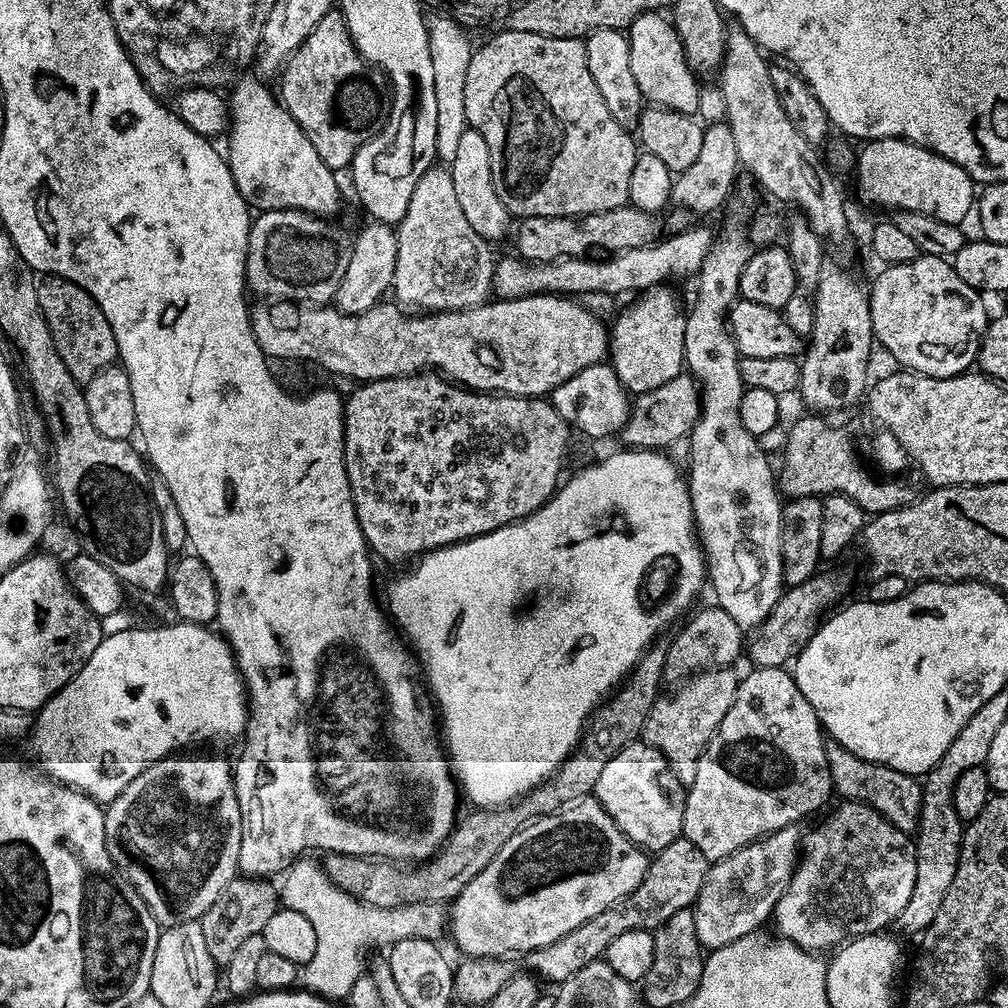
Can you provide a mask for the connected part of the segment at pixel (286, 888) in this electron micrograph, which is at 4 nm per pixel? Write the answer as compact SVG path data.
M296 858L283 873L284 881L278 884L278 900L290 910L298 910L314 926L318 946L314 958L303 965L302 984L309 992L329 1001L343 1001L350 994L354 982L365 975L364 952L371 948L384 948L402 942L406 938L433 939L434 933L424 928L428 920L429 905L405 904L402 908L371 908L358 902L350 894L338 890L334 882L324 873L323 867L312 860Z

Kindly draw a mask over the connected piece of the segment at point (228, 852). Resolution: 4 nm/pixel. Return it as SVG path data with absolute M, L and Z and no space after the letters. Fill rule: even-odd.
M173 754L165 756L163 760L153 760L147 768L142 770L142 774L138 774L138 778L134 778L130 782L130 786L126 786L126 790L122 790L122 794L118 794L118 798L111 800L104 808L106 850L110 850L110 858L116 863L120 875L134 886L134 890L142 898L142 902L146 902L152 917L155 918L157 924L164 928L173 928L176 924L190 924L199 921L200 917L206 914L206 910L210 910L210 906L214 906L214 902L218 902L218 894L222 894L222 890L226 890L226 886L231 880L237 879L240 866L238 854L242 846L244 815L238 806L233 765L224 756L188 755L192 754Z

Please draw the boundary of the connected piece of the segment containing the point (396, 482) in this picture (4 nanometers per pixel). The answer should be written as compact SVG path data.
M439 374L399 376L361 383L353 390L352 397L349 395L344 402L344 461L358 526L365 542L377 557L380 555L384 560L412 562L425 552L433 552L435 548L447 548L449 544L473 540L476 536L490 534L502 526L513 524L515 520L525 520L530 513L537 512L551 498L561 483L560 471L563 470L564 459L568 456L568 435L570 429L562 414L558 414L558 410L554 410L551 402L544 398L473 392Z

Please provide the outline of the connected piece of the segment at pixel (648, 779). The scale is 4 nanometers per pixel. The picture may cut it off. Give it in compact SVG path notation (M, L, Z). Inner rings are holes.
M643 742L627 744L621 752L614 754L610 762L606 762L606 767L602 769L602 775L598 777L594 798L611 814L626 835L631 838L637 846L644 849L649 854L662 851L670 842L681 839L684 831L684 810L679 803L672 801L672 796L668 793L668 776L670 769L668 759L663 756L654 746Z

